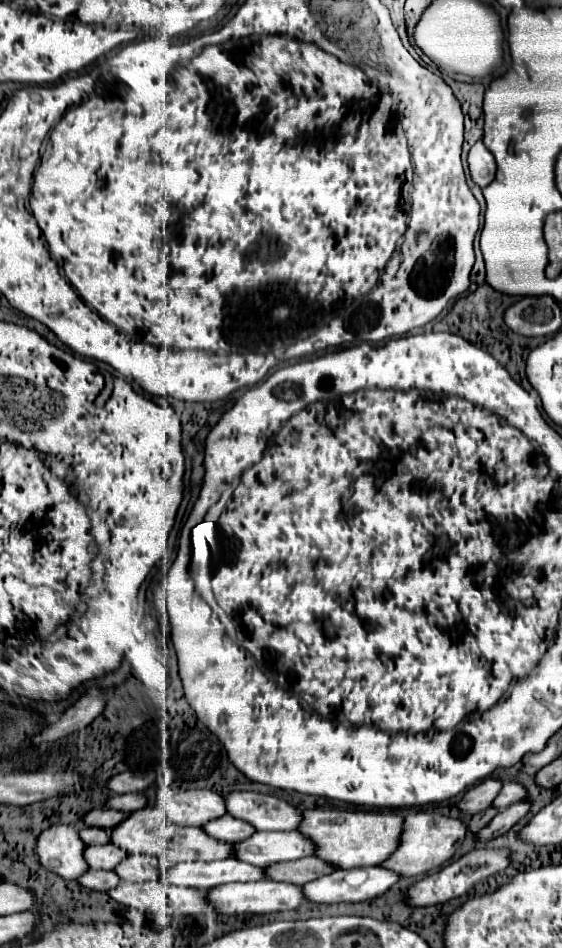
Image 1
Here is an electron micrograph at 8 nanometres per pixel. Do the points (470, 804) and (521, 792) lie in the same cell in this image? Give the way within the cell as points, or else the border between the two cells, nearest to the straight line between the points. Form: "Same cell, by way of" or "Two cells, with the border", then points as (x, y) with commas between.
Two cells, with the border (492, 806), (493, 801), (495, 801), (497, 795), (501, 792), (504, 782)

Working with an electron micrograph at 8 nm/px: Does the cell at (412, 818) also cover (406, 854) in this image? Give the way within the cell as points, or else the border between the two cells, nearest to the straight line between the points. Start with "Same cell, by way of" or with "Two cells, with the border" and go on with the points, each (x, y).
Same cell, by way of (419, 836)

